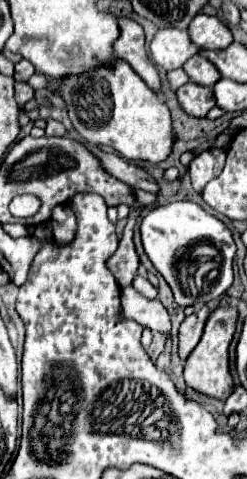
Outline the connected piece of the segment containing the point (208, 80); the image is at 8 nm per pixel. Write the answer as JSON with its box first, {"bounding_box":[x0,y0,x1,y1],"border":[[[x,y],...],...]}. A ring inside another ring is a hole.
{"bounding_box":[183,53,221,85],"border":[[[199,53],[193,55],[183,65],[183,69],[187,71],[189,79],[195,81],[195,83],[199,83],[199,85],[215,85],[221,79],[221,73],[217,71],[217,67],[209,59],[205,59],[203,55],[199,55]]]}

